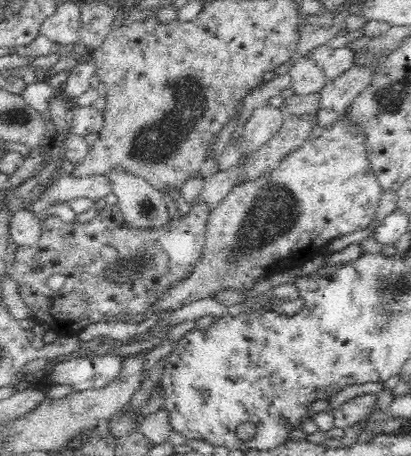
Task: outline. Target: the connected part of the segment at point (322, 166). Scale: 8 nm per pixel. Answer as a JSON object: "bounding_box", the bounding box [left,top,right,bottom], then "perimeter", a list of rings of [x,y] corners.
{"bounding_box":[145,120,383,317],"perimeter":[[[350,120],[334,122],[330,128],[316,127],[298,150],[289,152],[274,170],[253,181],[238,184],[216,208],[211,211],[205,234],[205,247],[201,259],[191,275],[174,283],[145,313],[147,317],[160,312],[174,312],[185,304],[212,298],[220,290],[233,288],[247,292],[256,282],[275,272],[292,269],[326,248],[335,238],[368,228],[376,219],[378,202],[383,189],[366,154],[365,128]]]}

